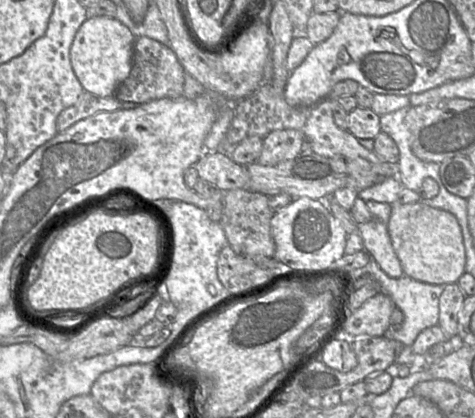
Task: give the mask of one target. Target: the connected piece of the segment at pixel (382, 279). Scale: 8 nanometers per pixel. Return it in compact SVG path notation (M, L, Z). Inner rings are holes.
M370 259L369 263L361 270L351 271L355 276L370 275L381 288L379 292L385 292L404 314L404 321L399 330L388 328L384 336L401 342L404 346L396 359L397 364L411 365L414 362L414 352L411 345L417 336L426 328L438 325L439 321L439 299L447 284L428 284L417 281L403 275L399 278L392 278L387 275L379 265Z

